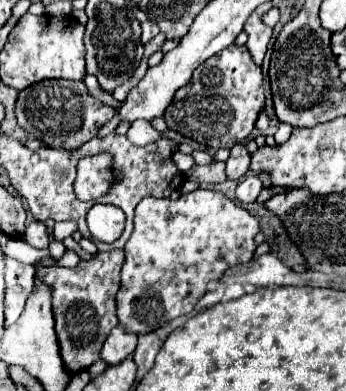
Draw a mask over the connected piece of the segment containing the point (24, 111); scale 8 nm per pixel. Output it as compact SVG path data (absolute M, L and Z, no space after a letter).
M42 80L18 94L16 102L18 124L34 138L50 148L78 150L84 142L98 134L98 130L112 118L112 108L92 98L86 84L70 80Z

